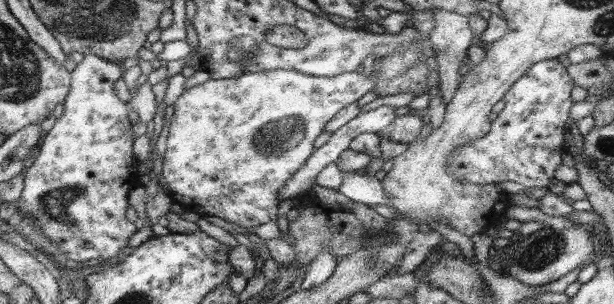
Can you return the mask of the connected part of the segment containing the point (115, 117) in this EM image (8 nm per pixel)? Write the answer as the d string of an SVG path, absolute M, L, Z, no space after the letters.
M84 55L84 59L82 59L82 61L74 67L74 71L72 71L72 83L70 83L70 91L68 91L68 95L66 95L66 99L64 99L64 113L62 113L62 117L56 121L56 125L52 125L52 129L50 129L48 133L44 133L44 143L40 143L36 161L32 163L32 167L26 167L26 171L24 171L24 191L22 191L20 199L18 199L18 209L22 209L24 213L30 213L30 215L42 225L44 235L60 245L60 247L58 247L58 253L60 253L62 257L72 259L72 261L78 261L78 263L88 261L88 259L98 259L98 261L116 259L116 253L128 243L128 237L136 231L134 225L132 225L130 221L126 221L126 217L124 217L124 211L126 211L126 207L128 207L128 199L126 199L126 197L128 197L128 191L134 189L134 187L138 185L138 181L136 181L138 175L136 175L136 161L134 161L134 157L132 157L132 139L134 139L134 135L132 135L132 131L130 131L130 125L132 125L132 123L130 123L128 117L126 117L130 107L126 107L126 103L122 103L122 101L114 95L114 81L120 79L120 73L122 73L120 65L108 63L108 61L100 59L98 55Z

